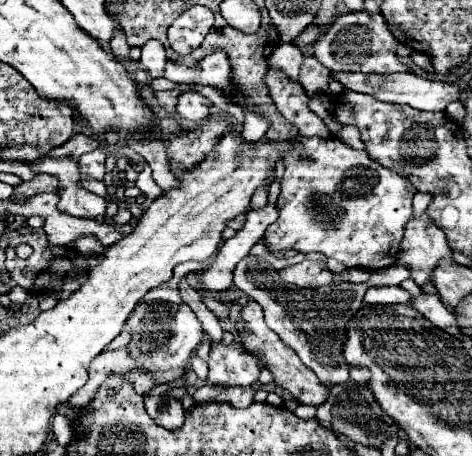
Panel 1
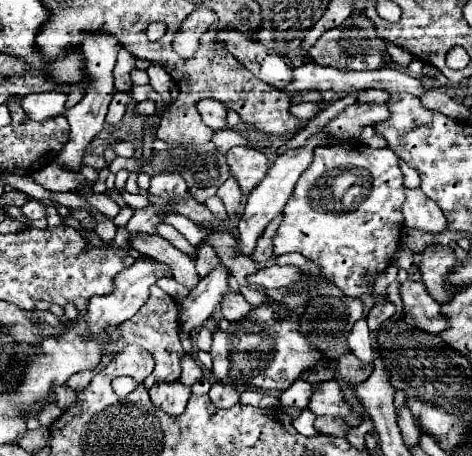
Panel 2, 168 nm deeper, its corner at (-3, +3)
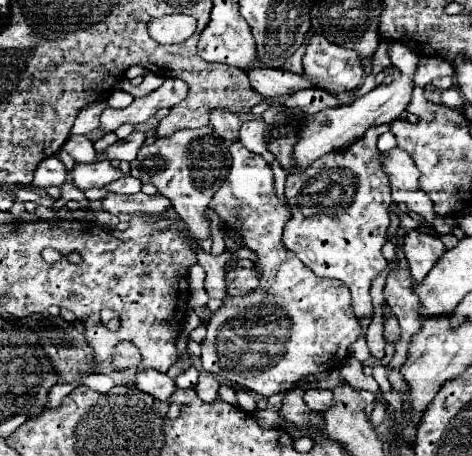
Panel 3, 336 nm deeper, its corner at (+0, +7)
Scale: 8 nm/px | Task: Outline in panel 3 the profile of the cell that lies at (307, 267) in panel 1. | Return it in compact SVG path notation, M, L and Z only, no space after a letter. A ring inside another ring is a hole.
M232 269L226 273L226 287L230 295L246 295L260 285L256 269Z

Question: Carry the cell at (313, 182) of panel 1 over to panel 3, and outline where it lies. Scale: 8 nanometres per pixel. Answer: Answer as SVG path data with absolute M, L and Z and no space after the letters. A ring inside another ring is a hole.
M388 125L372 127L354 145L326 153L306 169L306 173L322 173L322 177L328 177L330 187L326 193L306 195L306 173L288 175L286 185L290 219L282 235L284 247L296 253L318 277L334 277L342 281L352 293L352 309L360 319L370 319L374 315L370 285L388 267L388 261L382 257L382 247L388 241L388 209L392 201L388 177L376 147L376 137L384 131L388 131Z

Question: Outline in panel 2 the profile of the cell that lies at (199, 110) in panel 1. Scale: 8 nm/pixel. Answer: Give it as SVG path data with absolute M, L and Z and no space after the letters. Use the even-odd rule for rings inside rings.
M205 99L205 101L199 101L197 105L199 105L199 113L203 117L203 123L207 127L211 127L213 131L227 129L227 109L223 103L213 101L213 99Z

